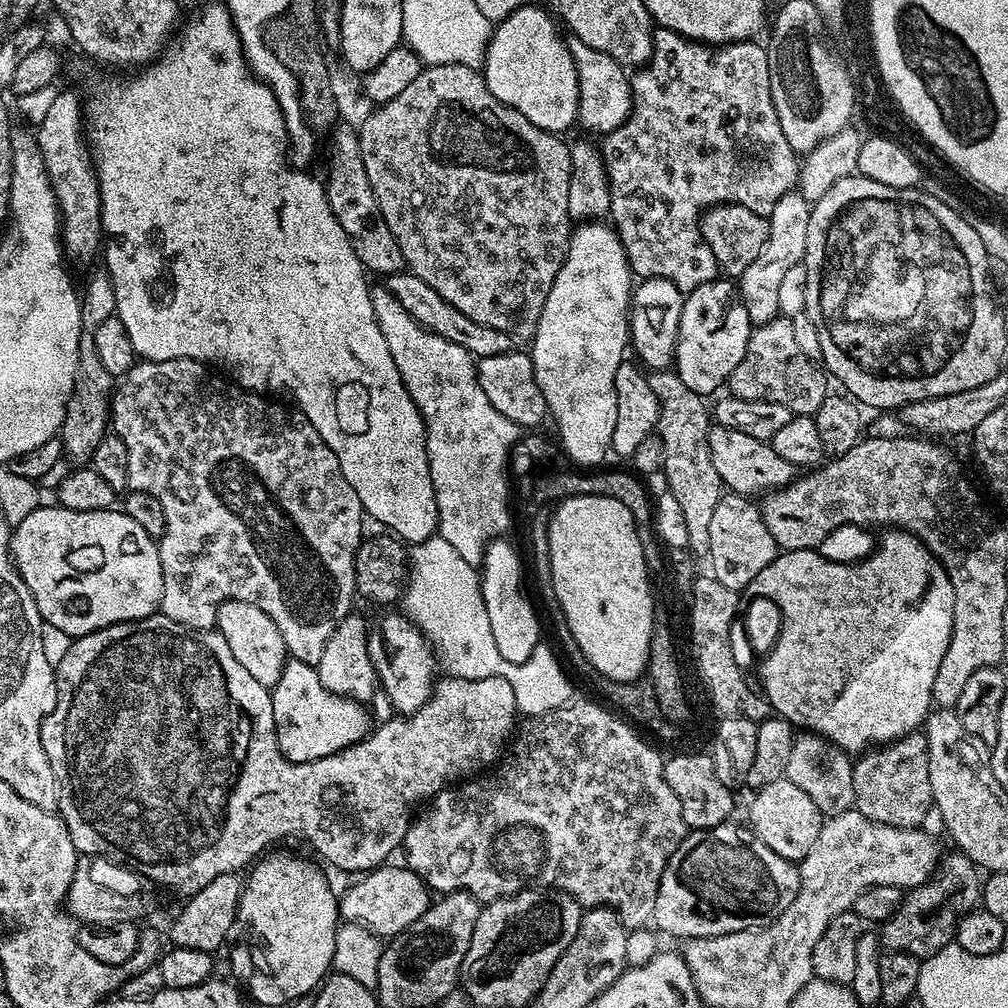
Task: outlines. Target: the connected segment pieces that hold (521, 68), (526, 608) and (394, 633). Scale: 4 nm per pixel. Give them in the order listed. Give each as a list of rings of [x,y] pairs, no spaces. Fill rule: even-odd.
[[[531,2],[499,21],[492,29],[488,49],[484,51],[482,75],[494,98],[530,118],[534,126],[564,134],[578,120],[578,74],[568,41],[563,35],[560,37],[556,29],[557,17],[553,13],[552,16],[536,2]]]
[[[504,538],[494,540],[484,551],[480,589],[486,602],[486,614],[490,614],[490,630],[498,652],[508,662],[521,664],[541,643],[540,620],[527,594],[520,589],[520,556],[506,541]]]
[[[403,615],[388,616],[380,625],[375,625],[368,641],[370,662],[376,671],[376,679],[382,692],[400,714],[417,712],[428,701],[432,686],[438,679],[438,657],[426,637]]]

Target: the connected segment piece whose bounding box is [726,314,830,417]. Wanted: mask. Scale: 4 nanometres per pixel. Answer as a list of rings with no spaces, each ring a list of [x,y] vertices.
[[[780,314],[771,324],[759,325],[753,331],[748,340],[746,354],[742,358],[742,362],[738,362],[738,366],[734,366],[726,388],[731,395],[738,398],[782,402],[782,406],[789,408],[795,415],[815,417],[818,406],[822,406],[824,399],[830,395],[827,379],[829,380],[829,377],[826,375],[825,369],[817,361],[806,358],[806,354],[802,354],[798,341],[794,339],[794,326],[791,319]]]

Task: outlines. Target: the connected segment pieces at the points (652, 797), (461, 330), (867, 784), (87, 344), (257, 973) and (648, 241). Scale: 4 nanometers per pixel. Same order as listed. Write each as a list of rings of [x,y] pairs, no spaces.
[[[588,700],[582,701],[581,704],[576,703],[569,702],[563,708],[555,708],[546,714],[527,717],[519,725],[511,741],[511,744],[513,743],[512,753],[508,757],[505,755],[495,767],[475,778],[468,778],[455,786],[445,788],[443,792],[432,797],[430,801],[432,809],[429,812],[422,813],[421,811],[409,823],[402,845],[403,863],[413,872],[417,872],[433,893],[468,892],[475,900],[487,902],[499,900],[502,896],[512,896],[515,892],[524,891],[525,888],[542,889],[555,886],[562,892],[569,892],[585,909],[613,908],[620,916],[620,921],[623,922],[625,928],[629,930],[645,927],[652,920],[654,902],[658,898],[658,886],[662,874],[674,850],[684,841],[690,831],[688,823],[682,818],[682,806],[674,790],[670,790],[670,786],[664,780],[665,757],[659,756],[631,728],[633,727],[631,723],[623,724],[624,720],[619,715],[611,716],[607,712],[609,711],[607,707],[599,708],[598,705],[591,704]]]
[[[405,270],[387,277],[386,287],[394,294],[394,298],[398,298],[398,302],[402,302],[402,306],[423,328],[450,342],[458,342],[458,346],[466,349],[472,357],[493,356],[513,351],[513,337],[506,335],[502,330],[494,330],[494,326],[482,326],[482,322],[474,322],[474,318],[466,318],[466,314],[462,314],[462,310],[458,310],[450,302],[446,302],[446,298],[442,298],[442,294],[438,294],[438,290],[426,286],[426,282],[422,282],[422,278],[413,276],[411,272]]]
[[[917,730],[890,744],[869,750],[853,763],[854,808],[866,818],[895,828],[919,828],[933,811],[928,740]]]
[[[92,331],[80,333],[80,357],[76,367],[76,377],[68,405],[64,411],[64,424],[58,433],[63,445],[63,455],[73,456],[76,462],[84,462],[102,442],[102,438],[110,428],[110,405],[114,395],[114,377],[108,373],[106,366],[98,359],[98,350],[94,350],[94,334]]]
[[[284,852],[267,856],[251,865],[248,880],[246,876],[242,884],[230,933],[232,972],[246,992],[248,987],[247,995],[257,1005],[287,1005],[315,993],[329,975],[336,945],[338,896],[310,861]]]
[[[653,27],[652,56],[647,64],[637,67],[631,73],[632,109],[621,125],[603,137],[604,144],[599,145],[600,157],[604,159],[604,169],[608,175],[610,196],[610,220],[616,233],[620,236],[622,246],[628,255],[628,265],[637,277],[661,276],[672,280],[674,286],[685,294],[693,292],[698,286],[717,279],[716,259],[710,246],[704,241],[704,233],[700,231],[702,213],[716,207],[717,204],[737,204],[746,206],[746,210],[754,210],[760,216],[768,216],[772,207],[782,198],[782,194],[793,191],[800,178],[800,160],[786,142],[786,134],[782,134],[782,126],[778,123],[778,114],[774,110],[774,98],[770,94],[770,66],[768,50],[763,43],[756,44],[752,40],[737,40],[734,44],[709,46],[703,42],[688,40],[669,28]]]

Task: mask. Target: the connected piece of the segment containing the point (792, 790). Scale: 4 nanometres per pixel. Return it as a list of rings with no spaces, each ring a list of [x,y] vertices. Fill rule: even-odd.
[[[786,778],[755,789],[753,796],[756,797],[748,808],[747,823],[756,833],[756,837],[766,842],[766,846],[770,846],[770,850],[774,850],[774,854],[782,858],[793,862],[804,860],[806,854],[810,854],[814,842],[818,842],[818,834],[826,819],[818,810],[818,806],[814,806],[814,801]]]

